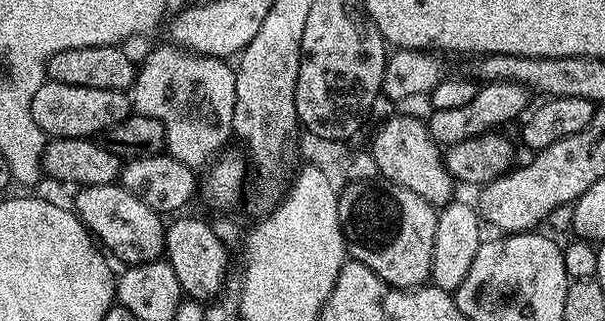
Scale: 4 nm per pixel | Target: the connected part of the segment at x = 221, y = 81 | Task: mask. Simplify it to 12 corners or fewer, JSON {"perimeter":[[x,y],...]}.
{"perimeter":[[176,45],[154,50],[133,112],[162,121],[193,169],[231,140],[235,70]]}

